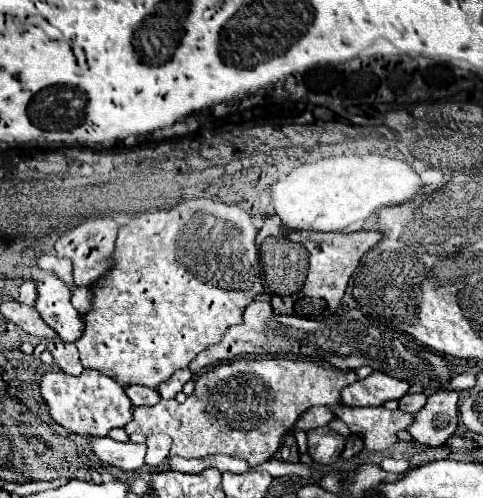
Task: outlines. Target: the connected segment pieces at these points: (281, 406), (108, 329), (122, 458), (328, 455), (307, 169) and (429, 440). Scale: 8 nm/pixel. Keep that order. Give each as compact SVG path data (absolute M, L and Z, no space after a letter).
M287 357L263 359L233 359L221 361L213 369L195 379L195 391L185 403L161 399L153 407L133 407L133 421L123 429L131 433L167 433L173 439L173 455L197 459L207 455L231 455L257 467L269 461L281 447L283 435L293 429L295 421L311 407L327 407L347 423L353 435L361 437L365 449L383 451L397 441L397 431L403 431L413 415L389 411L385 407L347 407L341 401L341 389L355 383L355 371L321 367L311 361Z
M191 199L185 201L181 205L177 205L175 209L169 211L155 211L155 213L143 213L135 219L131 219L127 225L123 225L119 229L119 237L115 243L115 267L105 273L93 287L93 309L83 315L83 323L85 323L85 331L83 335L75 341L77 349L79 349L79 357L85 369L95 369L111 379L115 379L117 383L125 383L127 385L145 385L145 387L159 387L159 383L167 381L175 371L189 367L189 363L207 347L219 343L219 339L223 339L225 331L233 325L243 323L243 311L245 307L255 299L257 293L263 293L263 283L261 283L261 263L259 263L259 247L255 243L259 229L253 223L253 217L243 211L237 205L225 205L225 203L215 203L211 199Z
M95 437L91 439L93 453L107 465L115 465L123 471L127 469L141 469L145 465L145 445L137 443L117 443L111 437Z
M323 427L309 431L307 437L309 437L309 455L313 457L315 463L331 465L339 459L345 445L345 439L341 435L337 435L329 427Z
M341 153L323 157L315 163L299 165L289 175L275 181L269 187L269 195L273 213L281 217L287 229L327 233L343 231L349 223L367 219L377 209L407 203L421 191L441 187L443 181L447 181L447 175L439 175L437 169L417 175L405 161L399 159L377 153Z
M439 391L427 399L427 405L415 413L415 421L407 427L409 435L425 445L443 445L457 429L459 407L457 391Z

